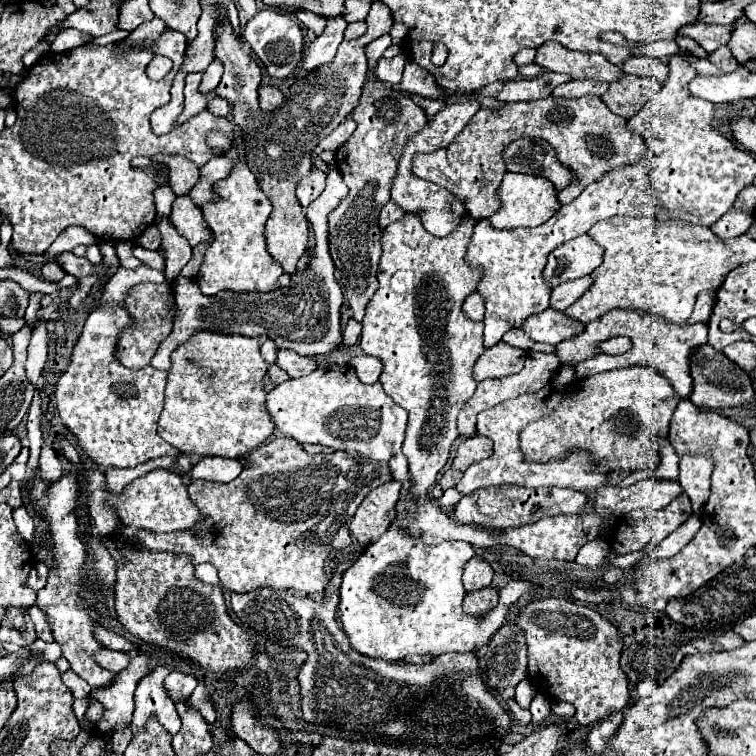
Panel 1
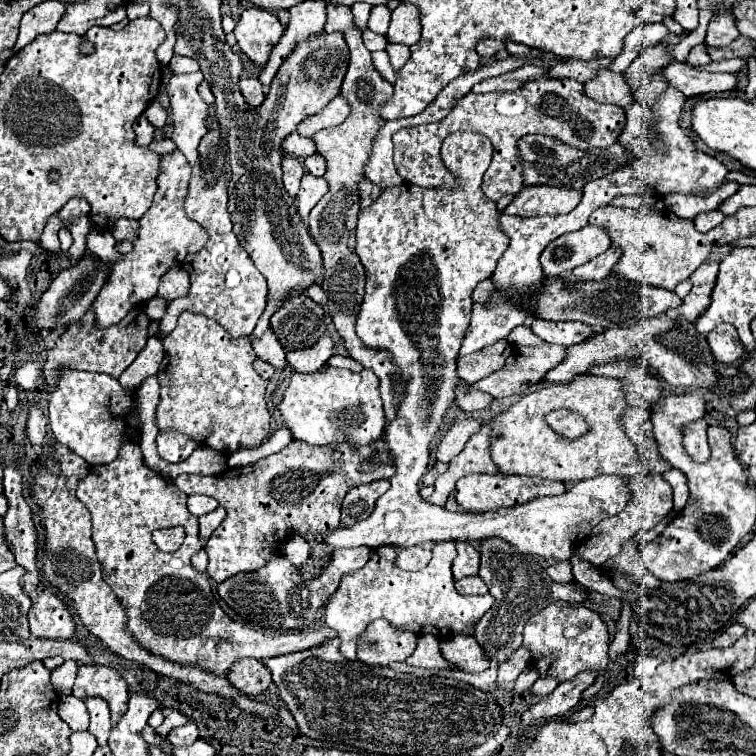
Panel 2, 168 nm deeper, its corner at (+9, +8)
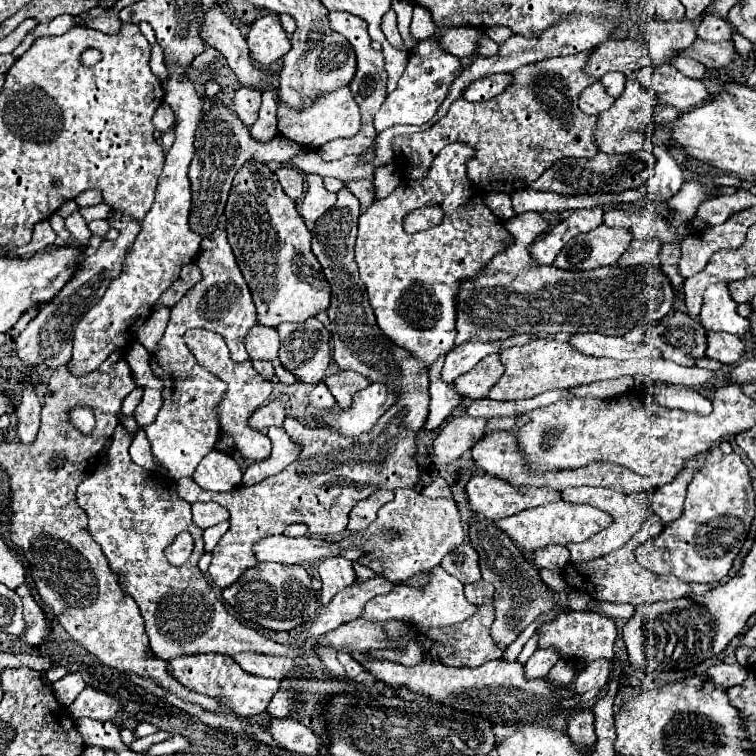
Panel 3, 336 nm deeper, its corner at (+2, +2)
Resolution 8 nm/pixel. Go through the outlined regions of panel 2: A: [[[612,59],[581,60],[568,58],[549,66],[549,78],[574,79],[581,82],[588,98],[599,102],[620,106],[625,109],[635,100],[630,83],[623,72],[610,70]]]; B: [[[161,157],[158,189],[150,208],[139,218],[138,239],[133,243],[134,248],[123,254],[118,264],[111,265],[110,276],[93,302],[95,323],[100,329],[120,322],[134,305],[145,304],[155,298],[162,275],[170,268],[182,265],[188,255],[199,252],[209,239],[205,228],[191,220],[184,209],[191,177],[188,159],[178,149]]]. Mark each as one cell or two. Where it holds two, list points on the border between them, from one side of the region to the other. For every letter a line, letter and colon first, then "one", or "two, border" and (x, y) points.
A: two, border (608, 67), (604, 67), (583, 85)
B: one

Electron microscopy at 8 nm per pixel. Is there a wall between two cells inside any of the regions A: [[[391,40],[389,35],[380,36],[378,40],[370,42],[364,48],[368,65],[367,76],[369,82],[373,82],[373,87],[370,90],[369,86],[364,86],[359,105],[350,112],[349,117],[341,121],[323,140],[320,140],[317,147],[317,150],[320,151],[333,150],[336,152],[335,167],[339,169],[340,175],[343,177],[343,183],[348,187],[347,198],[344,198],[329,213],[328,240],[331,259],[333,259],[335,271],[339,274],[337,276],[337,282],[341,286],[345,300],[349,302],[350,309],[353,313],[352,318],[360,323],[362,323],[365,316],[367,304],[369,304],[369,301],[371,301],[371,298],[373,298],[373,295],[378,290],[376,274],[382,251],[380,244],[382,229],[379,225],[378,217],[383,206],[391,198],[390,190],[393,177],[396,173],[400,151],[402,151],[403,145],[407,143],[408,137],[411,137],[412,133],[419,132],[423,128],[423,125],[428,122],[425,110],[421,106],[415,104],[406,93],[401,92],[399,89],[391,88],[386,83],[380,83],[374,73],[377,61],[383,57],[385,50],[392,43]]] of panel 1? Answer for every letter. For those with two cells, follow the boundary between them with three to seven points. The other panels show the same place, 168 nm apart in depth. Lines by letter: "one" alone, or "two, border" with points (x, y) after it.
A: two, border (350, 115), (355, 122), (354, 129), (336, 153)

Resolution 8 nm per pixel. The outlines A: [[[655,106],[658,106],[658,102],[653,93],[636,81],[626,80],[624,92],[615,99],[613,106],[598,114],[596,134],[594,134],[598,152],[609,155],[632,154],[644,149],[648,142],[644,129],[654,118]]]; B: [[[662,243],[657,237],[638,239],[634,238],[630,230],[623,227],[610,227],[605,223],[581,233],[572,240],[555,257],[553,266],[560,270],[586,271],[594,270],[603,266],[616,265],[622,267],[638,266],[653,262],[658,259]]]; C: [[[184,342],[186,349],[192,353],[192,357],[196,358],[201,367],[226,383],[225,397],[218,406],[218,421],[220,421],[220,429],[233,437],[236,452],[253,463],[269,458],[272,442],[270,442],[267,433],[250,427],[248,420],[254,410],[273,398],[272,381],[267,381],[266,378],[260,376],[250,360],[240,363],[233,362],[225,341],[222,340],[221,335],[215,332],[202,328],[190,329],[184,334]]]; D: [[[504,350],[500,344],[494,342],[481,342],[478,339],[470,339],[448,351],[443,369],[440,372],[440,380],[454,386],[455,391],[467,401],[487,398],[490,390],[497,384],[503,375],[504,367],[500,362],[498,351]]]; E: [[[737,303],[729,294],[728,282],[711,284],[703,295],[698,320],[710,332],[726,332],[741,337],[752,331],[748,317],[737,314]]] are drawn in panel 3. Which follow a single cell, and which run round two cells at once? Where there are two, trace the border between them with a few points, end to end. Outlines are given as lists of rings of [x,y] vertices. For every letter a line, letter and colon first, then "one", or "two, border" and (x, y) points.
A: one
B: two, border (634, 239), (628, 244), (616, 264)
C: one
D: two, border (497, 353), (488, 353), (473, 367), (461, 373), (452, 383)
E: one

